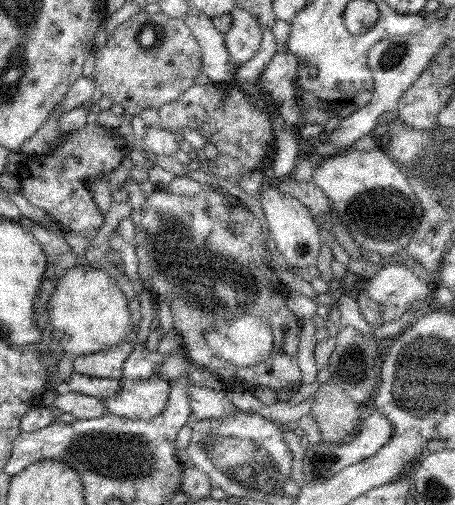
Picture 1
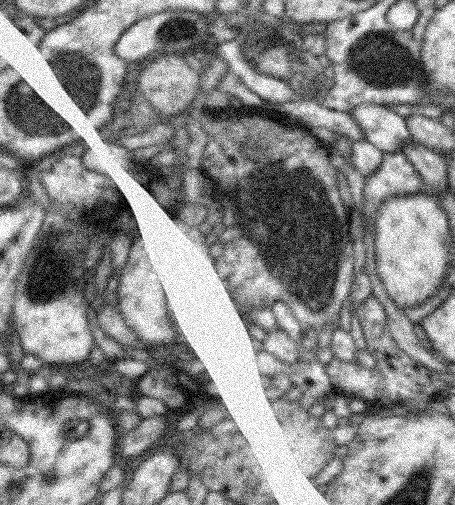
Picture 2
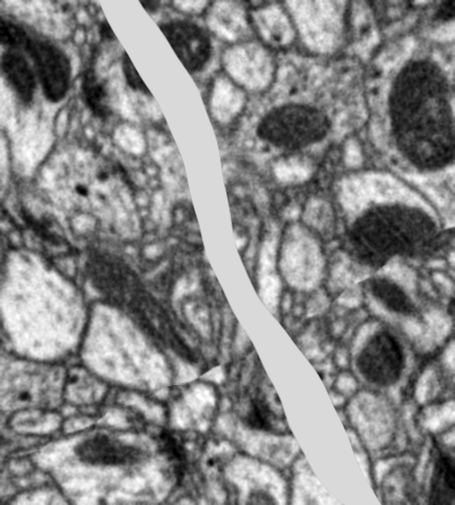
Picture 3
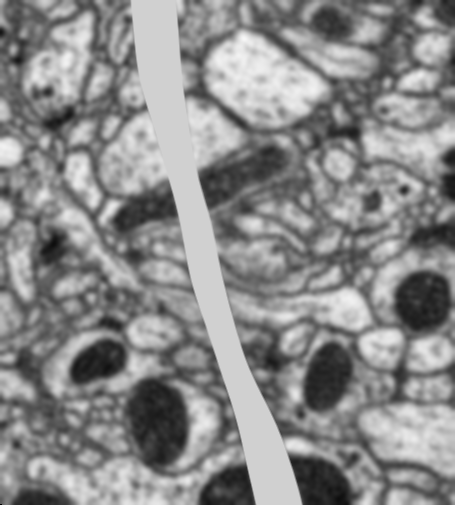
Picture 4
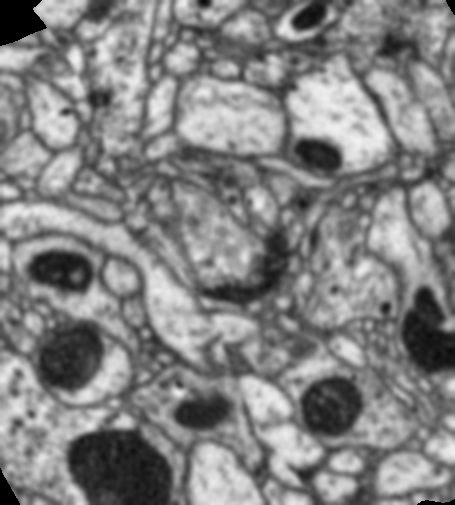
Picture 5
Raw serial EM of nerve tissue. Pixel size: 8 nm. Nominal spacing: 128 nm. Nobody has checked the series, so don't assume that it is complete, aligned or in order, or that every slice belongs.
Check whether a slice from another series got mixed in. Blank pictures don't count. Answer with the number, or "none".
none

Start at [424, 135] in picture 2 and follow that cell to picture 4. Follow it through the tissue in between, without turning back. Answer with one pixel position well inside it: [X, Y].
[102, 75]

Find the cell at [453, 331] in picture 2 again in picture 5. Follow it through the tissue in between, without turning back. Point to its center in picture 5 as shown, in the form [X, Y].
[337, 131]

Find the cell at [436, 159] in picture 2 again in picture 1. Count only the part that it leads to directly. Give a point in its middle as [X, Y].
[101, 389]

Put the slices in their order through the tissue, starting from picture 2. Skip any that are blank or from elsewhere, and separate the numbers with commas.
2, 1, 3, 4, 5

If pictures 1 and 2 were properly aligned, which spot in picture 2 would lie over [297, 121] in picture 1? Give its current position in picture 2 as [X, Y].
[103, 392]

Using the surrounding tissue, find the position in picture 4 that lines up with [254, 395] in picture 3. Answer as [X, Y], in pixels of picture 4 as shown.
[80, 237]

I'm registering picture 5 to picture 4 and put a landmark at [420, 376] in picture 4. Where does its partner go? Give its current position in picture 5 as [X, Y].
[289, 483]

